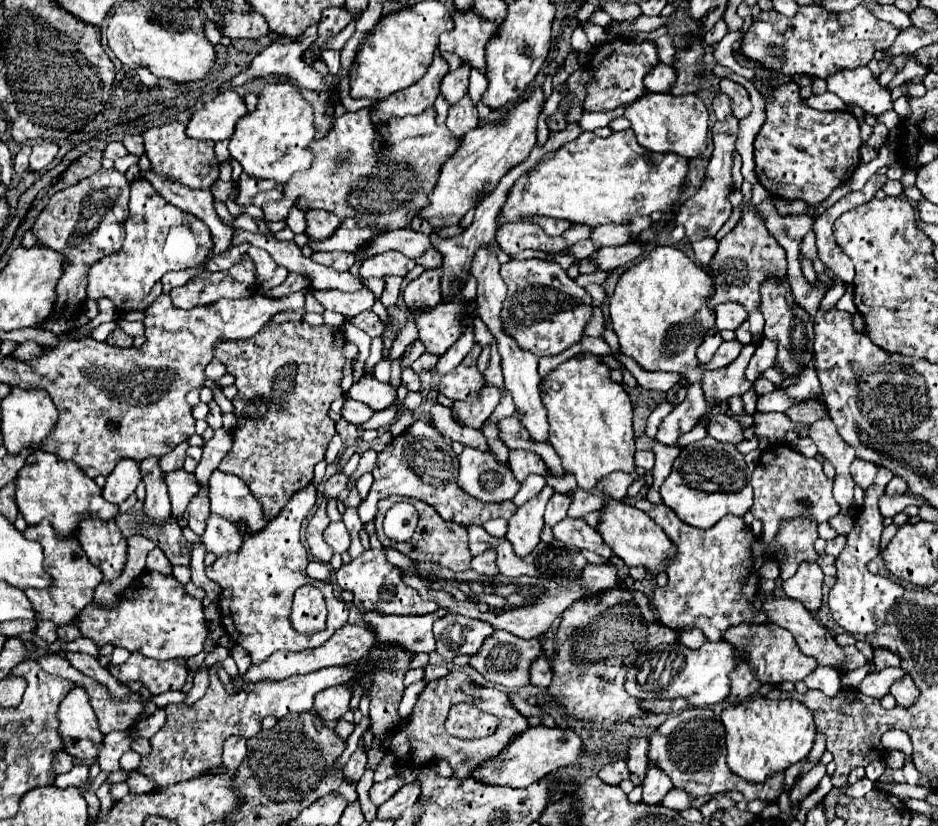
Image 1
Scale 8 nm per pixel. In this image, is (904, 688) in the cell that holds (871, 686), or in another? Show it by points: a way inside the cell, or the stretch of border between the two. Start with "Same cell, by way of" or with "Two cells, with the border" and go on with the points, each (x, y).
Two cells, with the border (890, 694), (890, 687), (898, 679), (903, 678), (905, 674)

